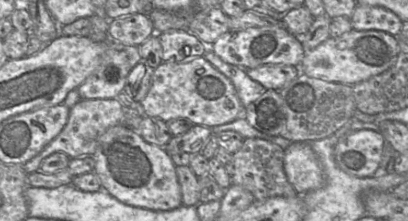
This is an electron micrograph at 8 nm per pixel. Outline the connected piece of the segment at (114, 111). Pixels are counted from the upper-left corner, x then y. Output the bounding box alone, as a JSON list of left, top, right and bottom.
[23,98,143,174]

